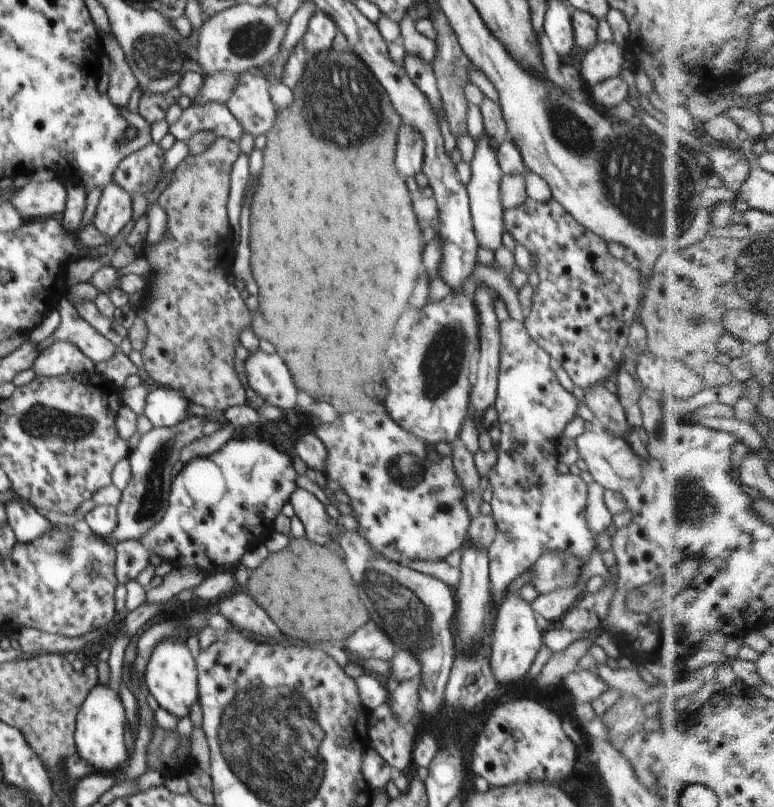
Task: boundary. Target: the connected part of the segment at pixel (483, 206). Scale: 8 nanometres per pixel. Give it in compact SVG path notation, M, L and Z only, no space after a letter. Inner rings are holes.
M485 132L481 139L476 141L476 144L474 156L469 162L471 165L471 178L467 184L472 222L478 246L482 244L482 246L495 251L502 245L502 232L504 232L505 228L503 221L503 212L505 210L503 209L499 195L499 184L504 174L497 161L496 151L493 150L493 147L487 140Z

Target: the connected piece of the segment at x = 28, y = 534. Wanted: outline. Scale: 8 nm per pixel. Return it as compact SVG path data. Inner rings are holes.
M21 497L5 502L7 523L12 527L17 541L27 543L56 529L36 509Z

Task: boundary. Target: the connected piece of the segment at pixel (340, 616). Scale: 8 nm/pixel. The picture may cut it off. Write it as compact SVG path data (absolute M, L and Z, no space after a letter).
M306 536L290 538L287 546L280 554L269 553L258 569L249 570L248 594L270 614L290 642L342 644L370 619L356 590L334 590L334 586L352 586L352 578L344 570L344 558L324 550L324 546L314 544Z

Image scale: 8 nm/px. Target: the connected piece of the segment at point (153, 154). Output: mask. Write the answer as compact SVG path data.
M150 143L123 158L112 174L112 182L128 193L156 188L161 180L165 150L158 143Z

